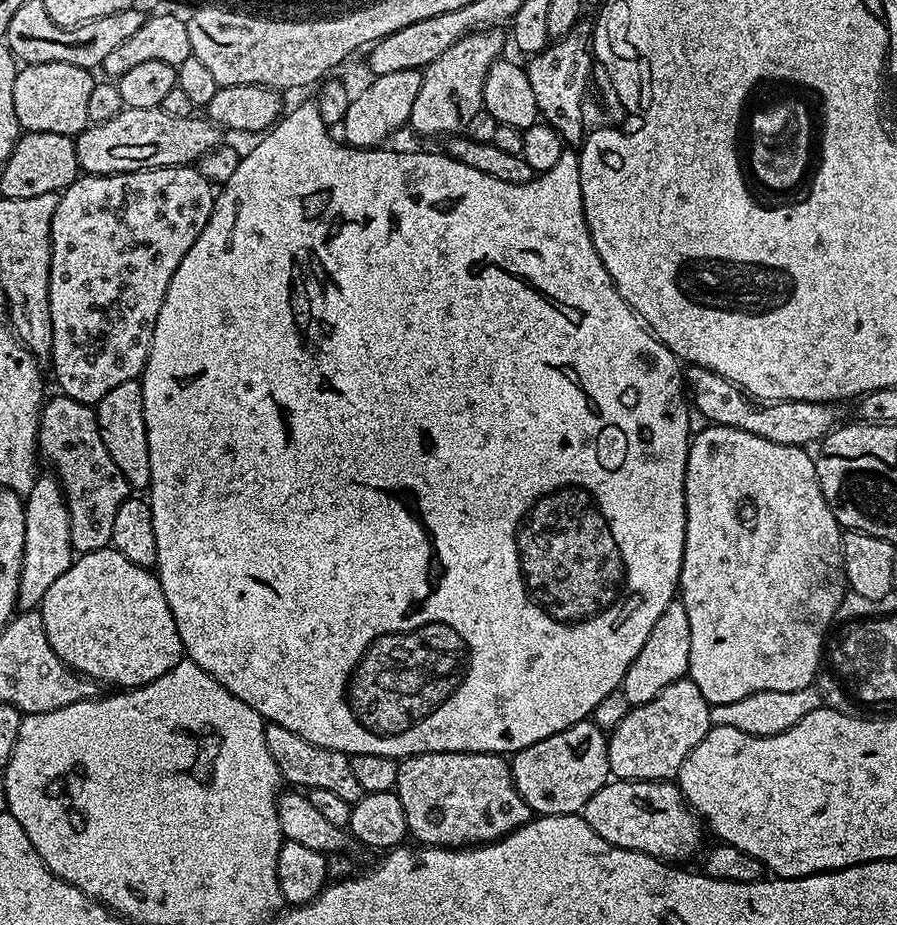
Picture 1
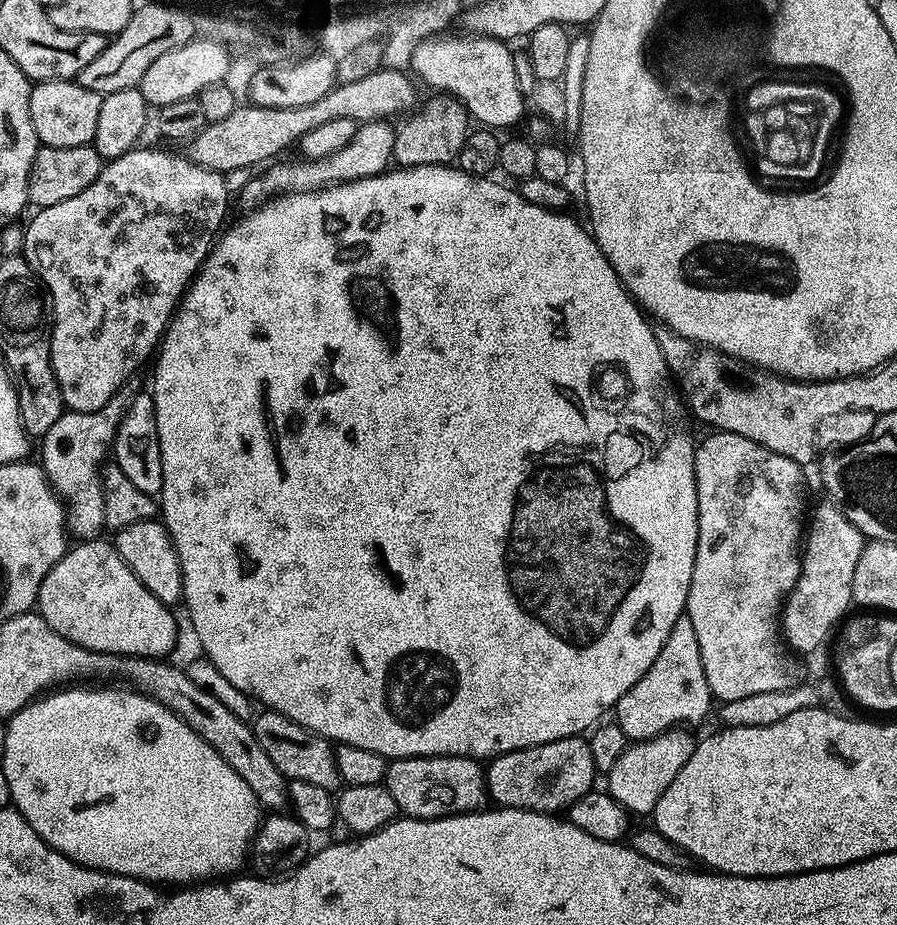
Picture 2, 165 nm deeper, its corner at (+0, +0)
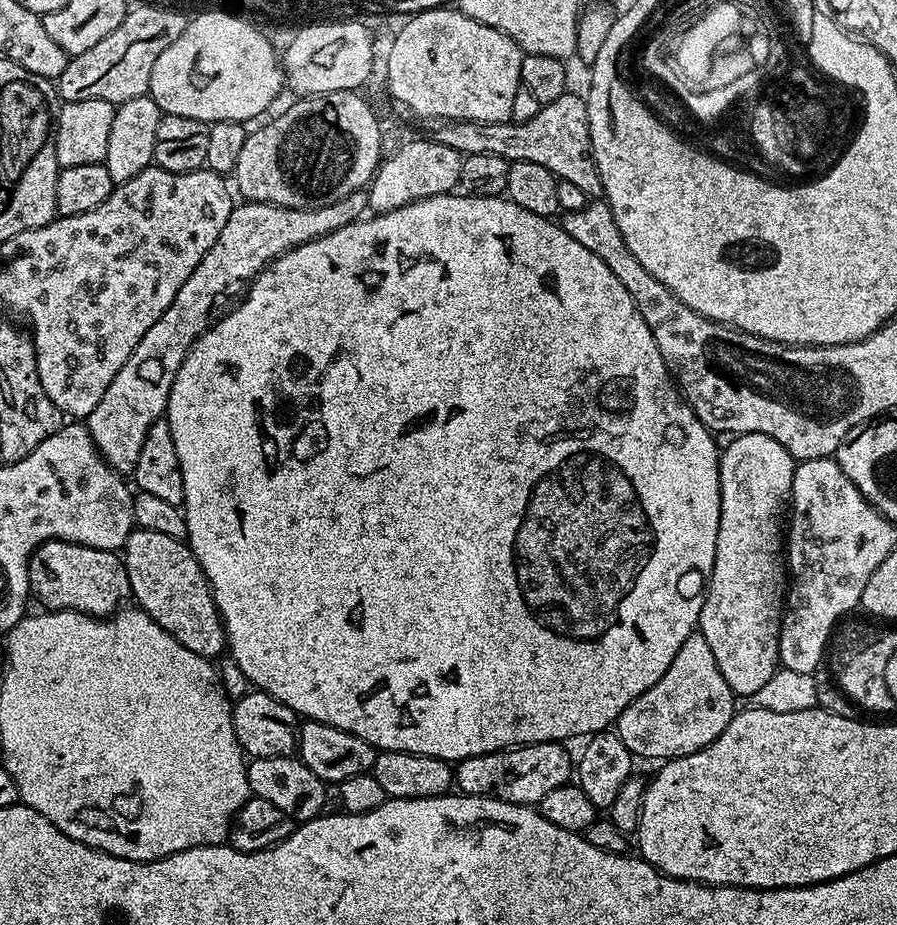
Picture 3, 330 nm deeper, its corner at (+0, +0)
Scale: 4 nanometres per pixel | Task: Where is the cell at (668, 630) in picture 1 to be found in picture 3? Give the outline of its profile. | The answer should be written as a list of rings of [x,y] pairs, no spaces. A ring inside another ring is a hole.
[[[694,634],[686,638],[678,654],[674,654],[670,670],[666,670],[666,674],[662,674],[662,678],[658,678],[658,682],[654,682],[650,690],[634,698],[634,702],[630,702],[626,710],[622,710],[622,714],[616,719],[614,731],[622,738],[622,742],[626,742],[626,750],[630,750],[633,757],[645,756],[648,760],[656,760],[655,762],[677,760],[679,756],[694,754],[710,742],[714,742],[736,715],[738,711],[736,703],[738,703],[737,697],[726,682],[726,678],[722,678],[722,670],[718,670],[718,662],[706,643],[706,638]]]

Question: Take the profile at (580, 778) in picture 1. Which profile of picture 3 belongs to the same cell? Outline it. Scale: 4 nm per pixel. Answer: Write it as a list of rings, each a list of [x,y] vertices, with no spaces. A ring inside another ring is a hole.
[[[563,743],[550,744],[522,744],[511,748],[502,748],[498,752],[487,752],[474,758],[459,761],[454,768],[454,784],[465,796],[485,796],[511,804],[539,805],[550,790],[558,790],[558,786],[569,783],[574,776],[574,760],[568,757],[568,752]]]

